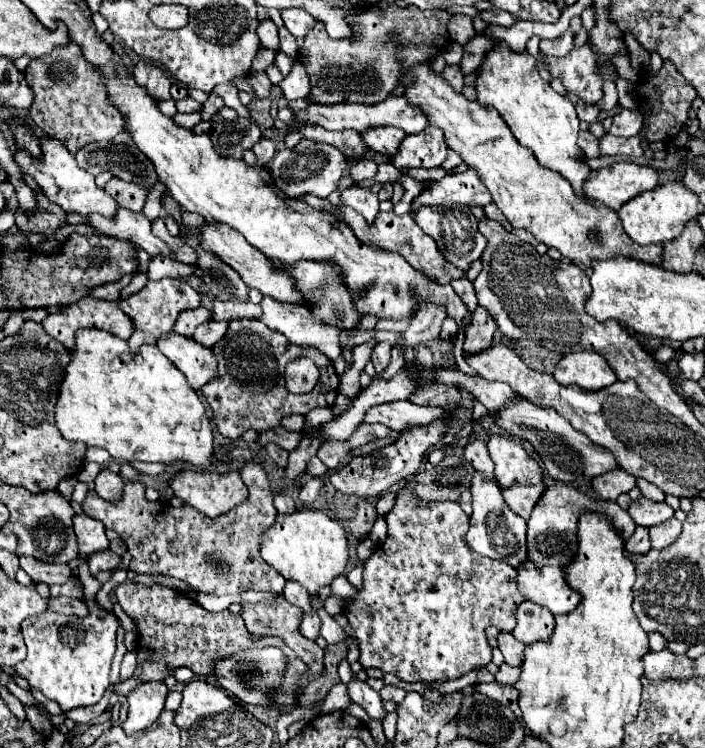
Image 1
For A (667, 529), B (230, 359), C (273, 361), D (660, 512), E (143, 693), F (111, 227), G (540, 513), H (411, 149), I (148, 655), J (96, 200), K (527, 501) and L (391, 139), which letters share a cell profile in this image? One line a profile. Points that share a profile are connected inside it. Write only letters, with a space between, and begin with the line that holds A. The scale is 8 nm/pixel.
A
B C
D
E
F
G
H
I
J
K
L

